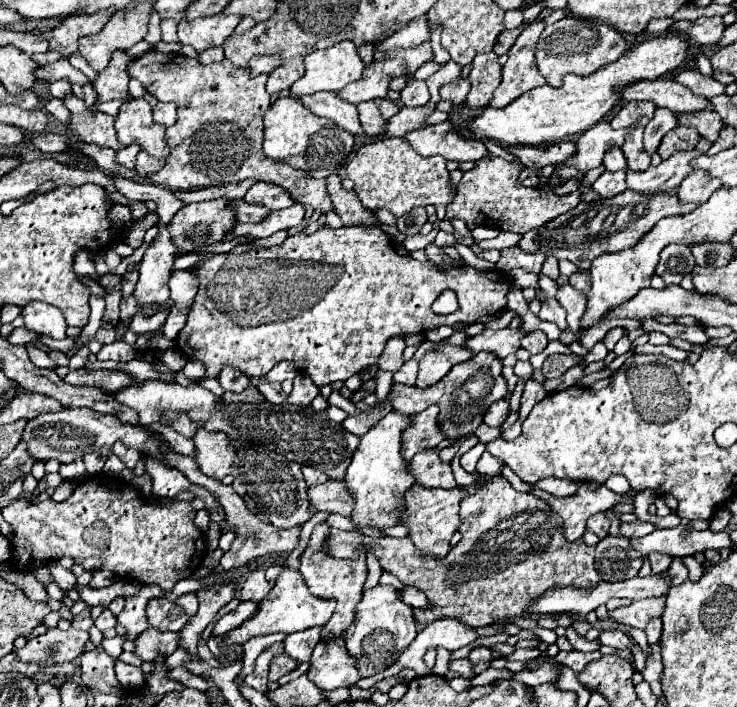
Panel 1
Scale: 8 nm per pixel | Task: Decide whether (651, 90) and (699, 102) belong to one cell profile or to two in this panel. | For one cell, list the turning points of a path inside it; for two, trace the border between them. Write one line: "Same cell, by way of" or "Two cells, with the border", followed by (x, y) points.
Same cell, by way of (695, 102)

